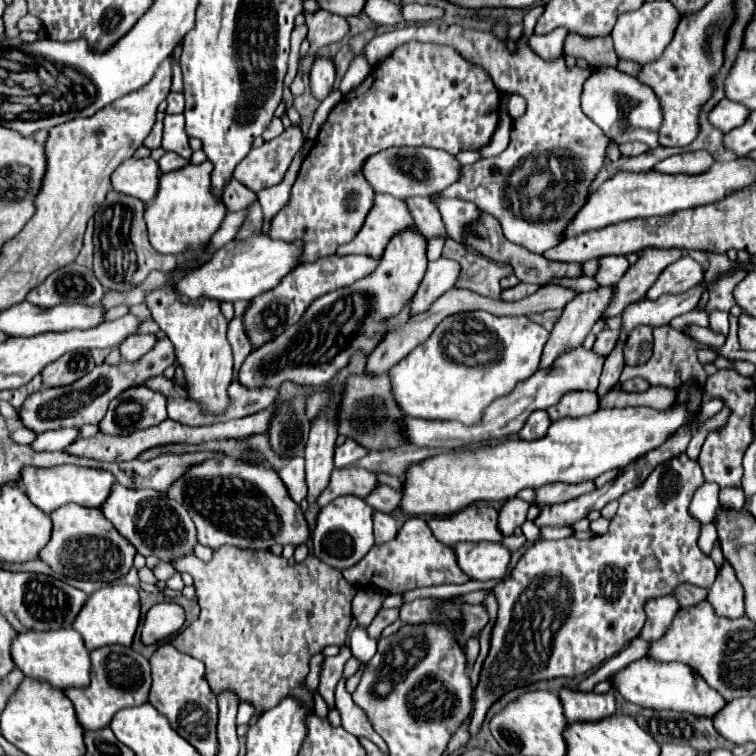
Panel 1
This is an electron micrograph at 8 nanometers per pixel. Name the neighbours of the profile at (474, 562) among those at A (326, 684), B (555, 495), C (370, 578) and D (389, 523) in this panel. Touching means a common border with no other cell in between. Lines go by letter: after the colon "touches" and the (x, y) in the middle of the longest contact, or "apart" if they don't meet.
A: apart
B: apart
C: touches (459, 565)
D: apart

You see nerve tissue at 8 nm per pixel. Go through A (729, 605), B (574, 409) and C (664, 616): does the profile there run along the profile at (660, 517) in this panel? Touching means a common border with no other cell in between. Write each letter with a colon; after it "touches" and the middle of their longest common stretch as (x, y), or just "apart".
A: touches (714, 581)
B: apart
C: touches (645, 610)

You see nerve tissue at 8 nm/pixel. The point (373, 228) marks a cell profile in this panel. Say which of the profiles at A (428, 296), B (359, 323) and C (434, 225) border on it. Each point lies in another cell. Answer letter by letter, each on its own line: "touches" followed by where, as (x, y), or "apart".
A: apart
B: touches (392, 237)
C: touches (411, 215)

